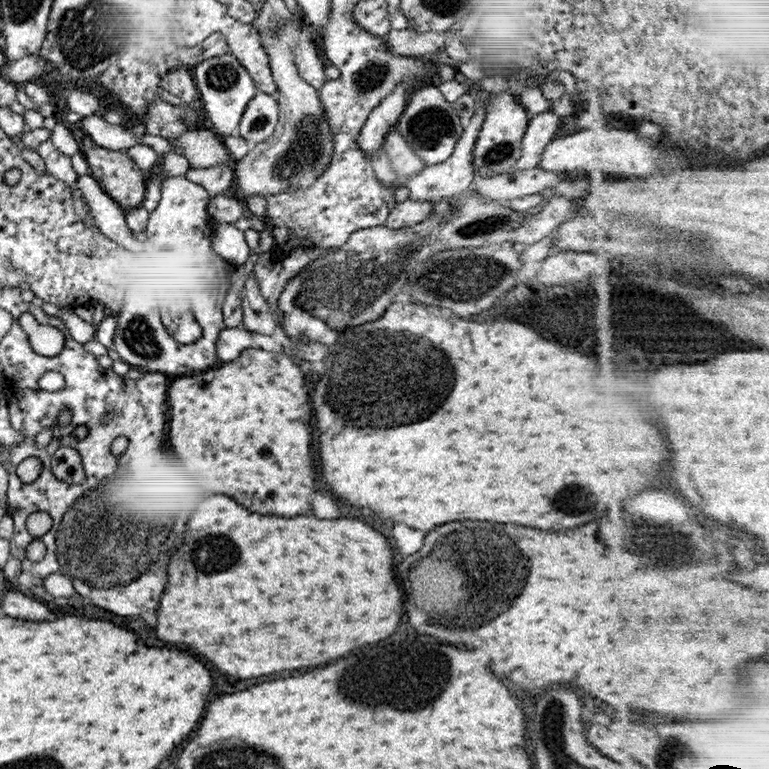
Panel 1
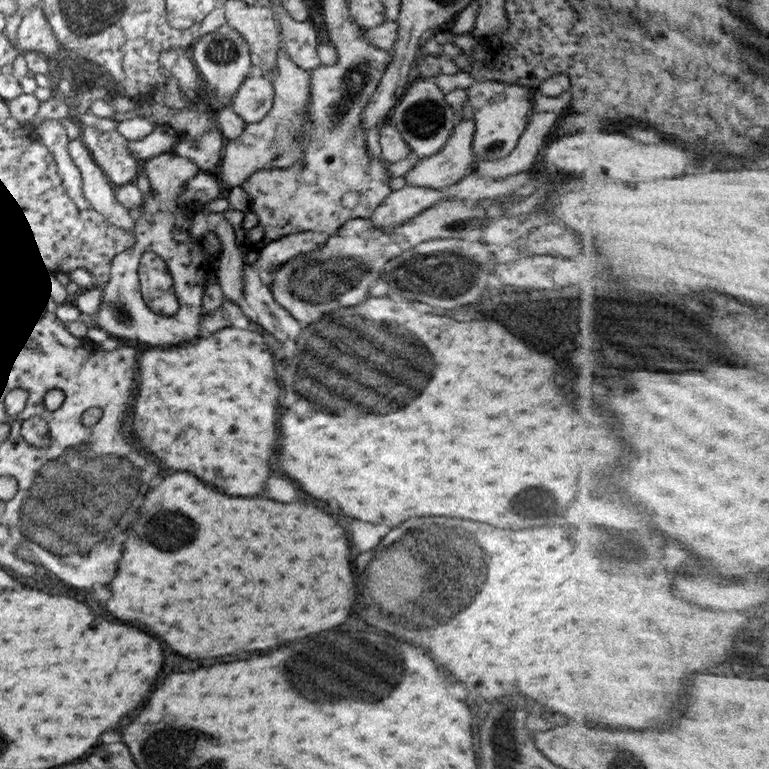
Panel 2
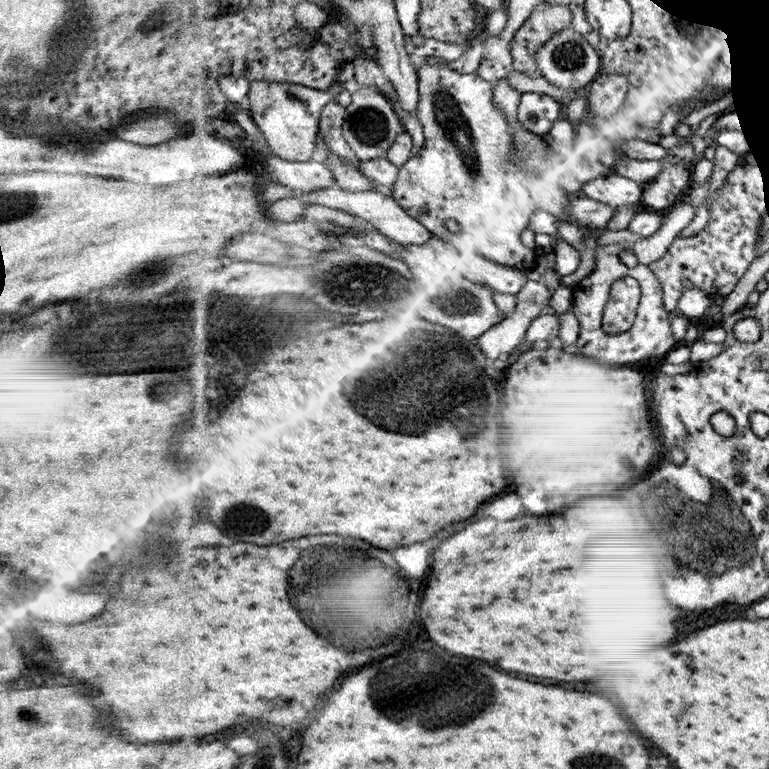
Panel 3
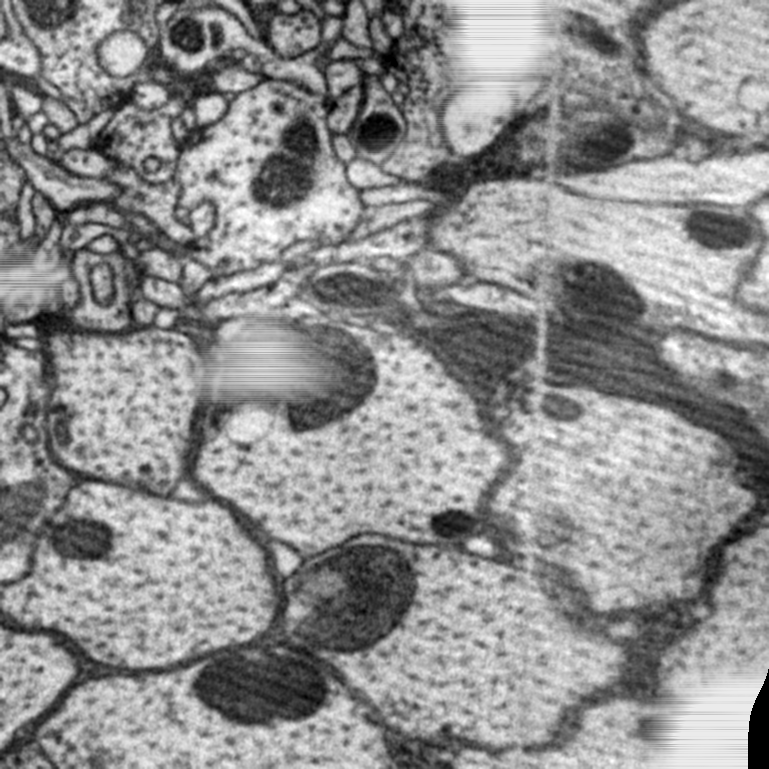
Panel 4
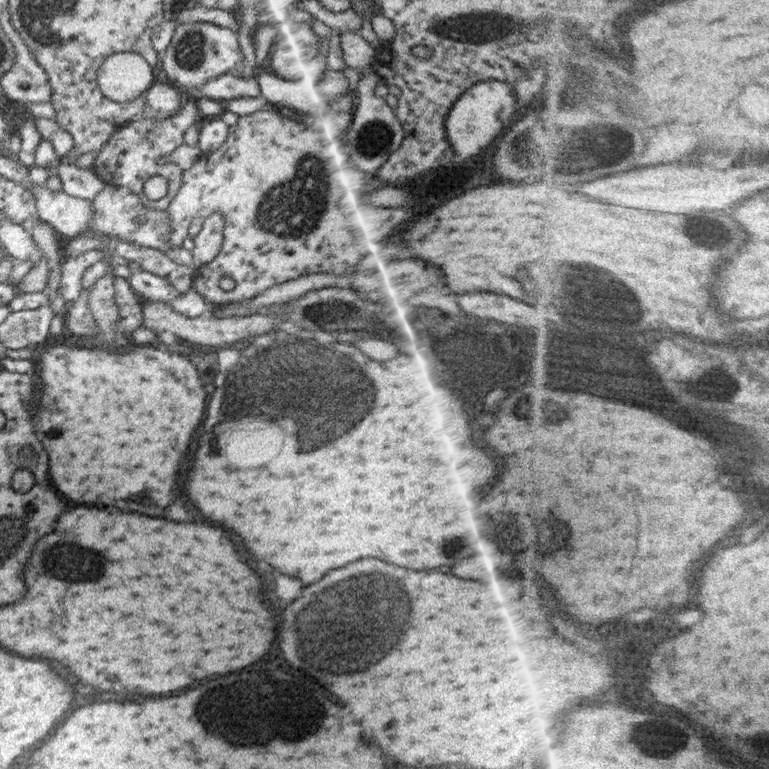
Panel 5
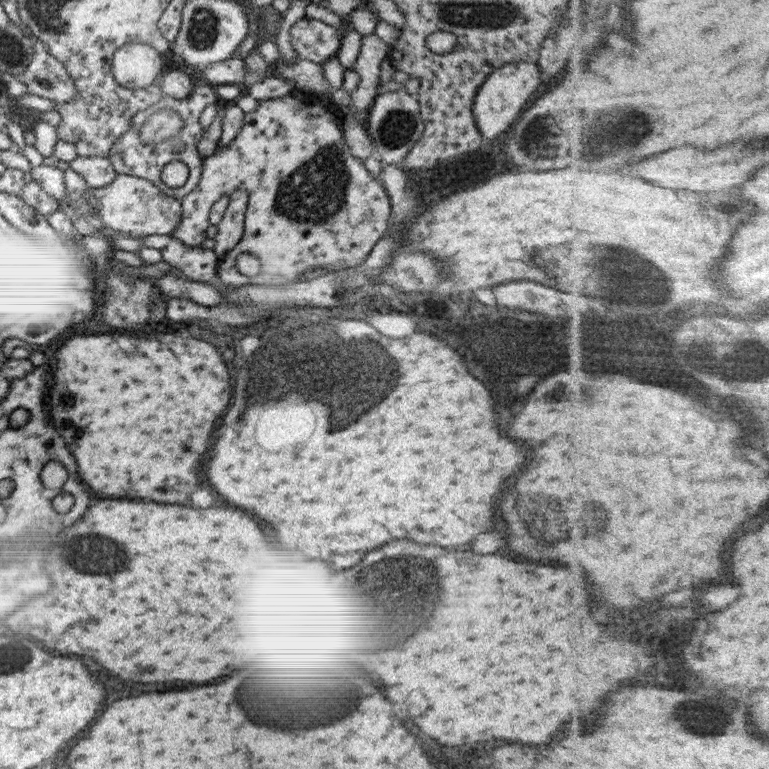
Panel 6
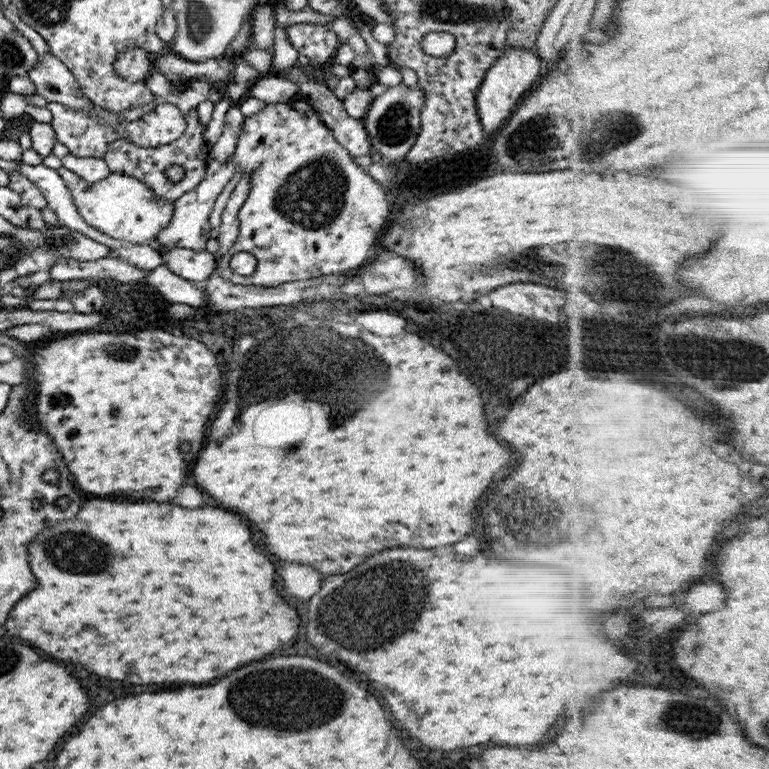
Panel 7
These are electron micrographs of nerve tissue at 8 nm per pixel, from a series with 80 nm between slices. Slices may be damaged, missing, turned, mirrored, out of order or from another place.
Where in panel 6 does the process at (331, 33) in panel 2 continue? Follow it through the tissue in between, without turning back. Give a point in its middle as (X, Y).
(311, 205)

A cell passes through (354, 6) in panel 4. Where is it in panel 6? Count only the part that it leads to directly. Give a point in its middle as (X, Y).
(373, 51)

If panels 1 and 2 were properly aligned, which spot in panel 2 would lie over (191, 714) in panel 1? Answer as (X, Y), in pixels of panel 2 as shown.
(147, 688)

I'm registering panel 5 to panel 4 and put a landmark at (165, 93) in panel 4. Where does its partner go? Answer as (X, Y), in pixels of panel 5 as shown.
(169, 117)

